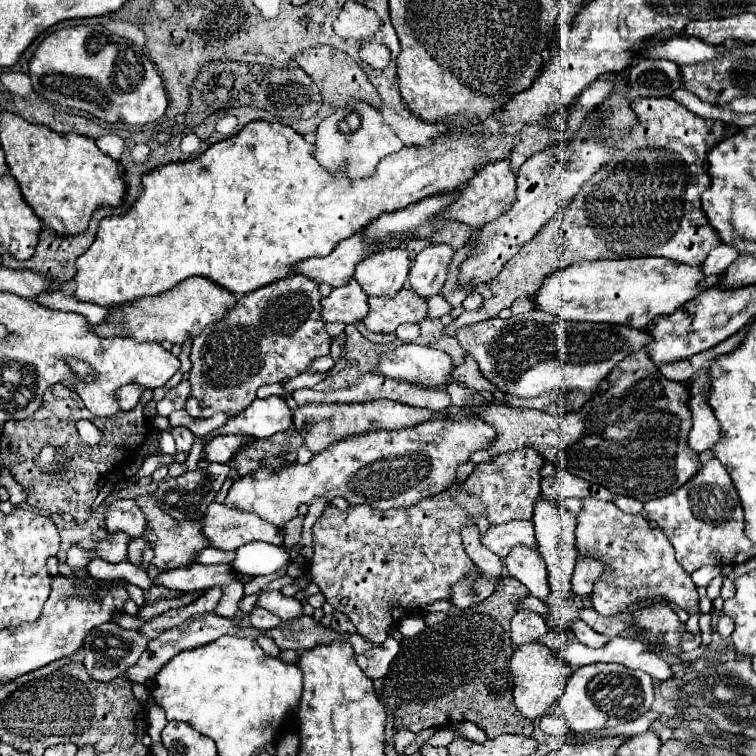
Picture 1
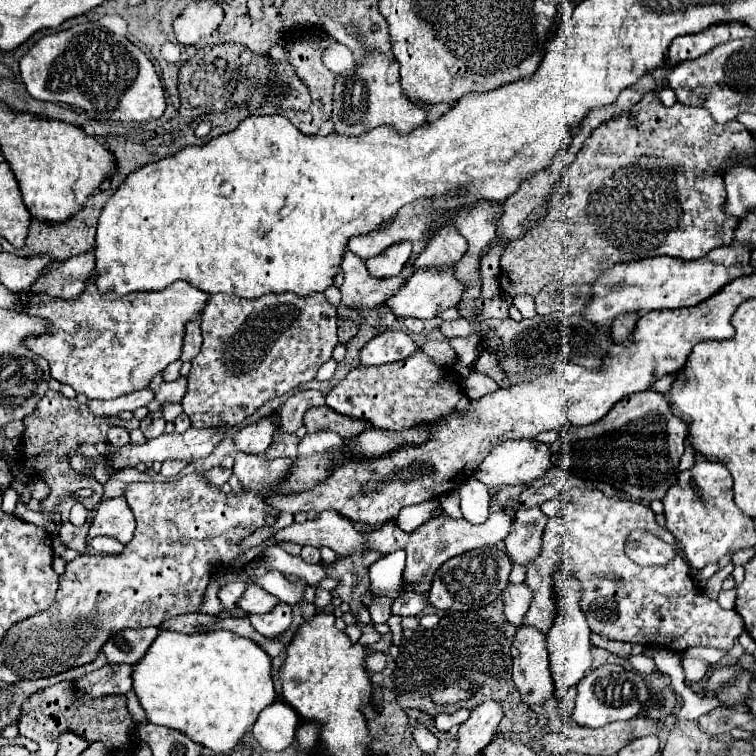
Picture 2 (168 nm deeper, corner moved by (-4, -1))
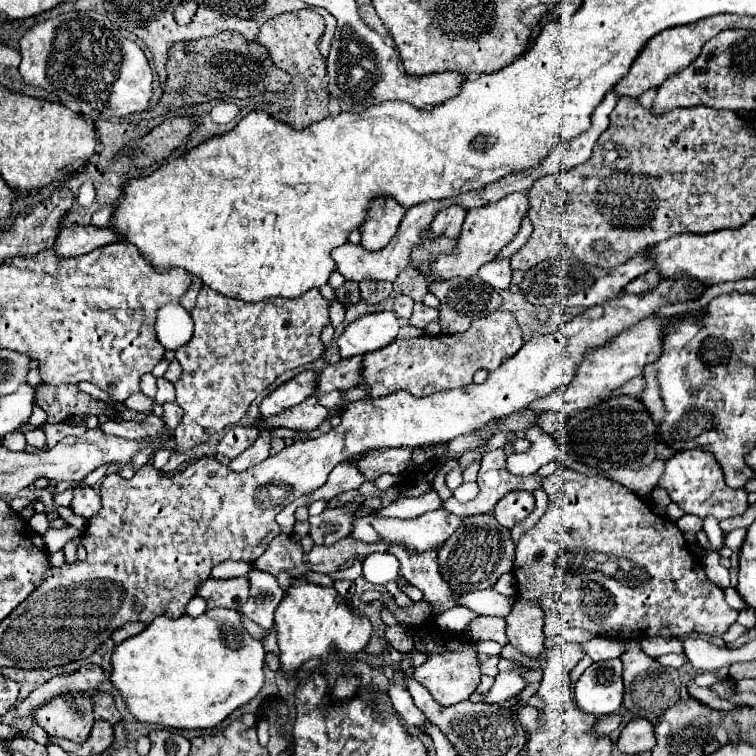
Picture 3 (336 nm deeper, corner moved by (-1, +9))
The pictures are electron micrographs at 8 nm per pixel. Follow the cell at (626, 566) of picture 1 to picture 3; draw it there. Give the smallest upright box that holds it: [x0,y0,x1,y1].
[513,468,737,638]

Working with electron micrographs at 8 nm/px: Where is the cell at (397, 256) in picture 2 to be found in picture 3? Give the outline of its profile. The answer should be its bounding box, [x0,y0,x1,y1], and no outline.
[359,196,405,252]

